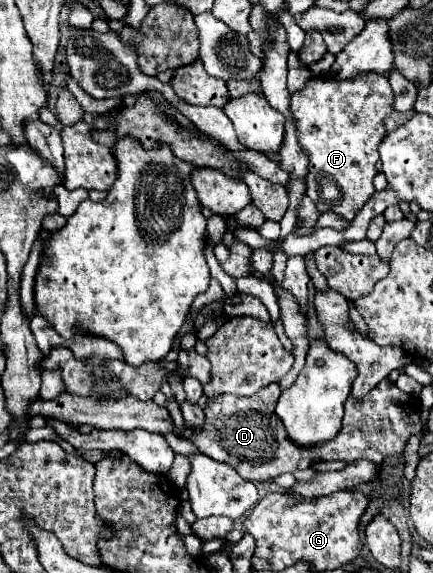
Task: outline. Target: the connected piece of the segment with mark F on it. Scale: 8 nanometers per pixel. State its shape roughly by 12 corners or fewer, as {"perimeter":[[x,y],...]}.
{"perimeter":[[384,75],[292,95],[308,189],[344,221],[374,195]]}

